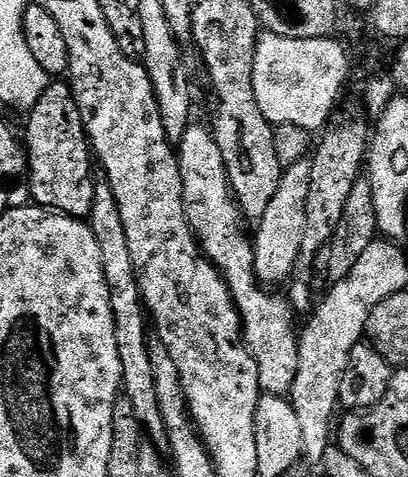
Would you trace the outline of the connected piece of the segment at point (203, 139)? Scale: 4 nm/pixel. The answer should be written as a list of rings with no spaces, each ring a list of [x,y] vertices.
[[[192,124],[184,132],[181,142],[177,143],[176,153],[178,166],[182,169],[182,187],[184,188],[184,204],[186,218],[190,222],[190,229],[198,239],[203,254],[222,271],[226,280],[226,287],[234,297],[234,304],[238,308],[238,315],[242,318],[242,336],[250,354],[258,365],[258,389],[263,395],[276,394],[286,396],[291,393],[293,382],[296,380],[297,368],[301,354],[298,351],[300,343],[300,326],[294,323],[296,311],[290,304],[289,297],[269,294],[269,289],[263,288],[254,273],[254,245],[251,235],[246,235],[242,227],[244,215],[242,207],[238,205],[232,193],[230,176],[226,165],[226,158],[222,155],[222,142],[214,139],[204,127]]]

